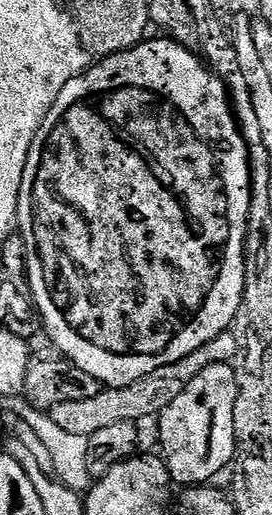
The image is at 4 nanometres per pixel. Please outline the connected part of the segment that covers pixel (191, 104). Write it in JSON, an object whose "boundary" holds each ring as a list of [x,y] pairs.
{"boundary":[[[158,36],[155,42],[150,41],[143,40],[133,50],[101,59],[91,65],[85,74],[65,86],[38,130],[28,152],[20,184],[16,230],[24,240],[28,282],[32,288],[37,317],[46,325],[47,336],[59,350],[55,351],[75,369],[95,377],[106,388],[136,384],[158,368],[184,360],[202,345],[216,340],[231,329],[244,296],[246,225],[250,207],[249,152],[245,140],[238,129],[237,120],[230,112],[201,114],[198,111],[198,86],[206,93],[208,105],[218,106],[224,102],[220,82],[209,69],[202,68],[199,74],[186,74],[196,69],[198,62],[200,64],[199,55],[195,51],[185,50],[179,42],[165,36]]]}

